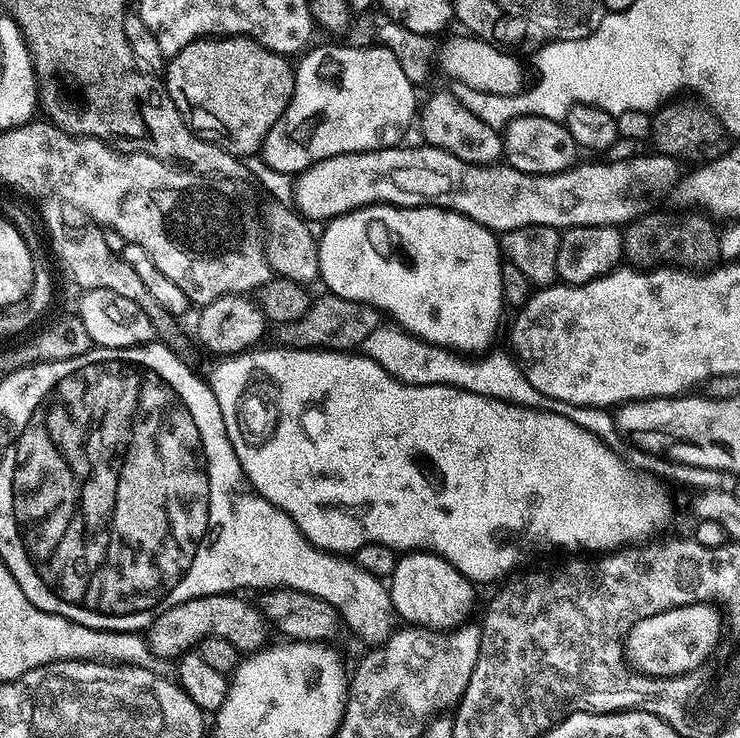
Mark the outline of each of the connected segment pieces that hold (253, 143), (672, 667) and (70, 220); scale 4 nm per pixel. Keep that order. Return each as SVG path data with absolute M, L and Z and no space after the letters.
M218 36L190 42L176 56L167 61L162 83L167 88L174 106L182 114L192 131L206 142L226 150L231 156L245 158L261 151L270 126L282 118L294 94L296 70L289 57L264 48L249 36Z
M711 603L687 604L631 625L624 637L624 655L635 671L646 676L681 676L705 663L721 639L721 613Z
M44 198L38 204L39 215L46 229L46 236L52 239L52 252L60 259L64 272L80 287L80 290L114 290L122 298L130 298L137 306L152 310L156 308L154 298L146 286L142 286L142 278L130 270L123 255L108 245L109 237L101 225L95 224L89 216L82 214L78 206L70 206L70 202L55 198Z

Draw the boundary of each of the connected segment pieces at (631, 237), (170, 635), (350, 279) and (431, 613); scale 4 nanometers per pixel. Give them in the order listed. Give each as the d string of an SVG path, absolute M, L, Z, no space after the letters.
M653 210L623 229L624 260L641 270L675 266L685 270L707 270L720 260L717 225L711 215L696 212L660 212Z
M240 594L203 596L202 598L190 598L190 602L182 602L170 610L166 610L146 629L148 648L163 661L164 659L175 661L184 653L193 651L206 638L213 636L214 638L226 638L226 642L230 642L230 646L234 646L242 654L259 653L269 643L270 625L265 620L264 613L260 611L259 607L255 603L247 604L243 600L244 598Z
M372 204L327 221L318 243L320 280L331 295L373 304L381 313L388 315L389 312L399 327L419 340L461 354L483 353L495 338L500 311L506 308L502 298L502 253L497 233L478 222L441 208L395 208L393 204Z
M413 552L401 555L394 566L394 574L390 577L390 591L392 593L392 611L401 621L417 628L434 628L447 630L457 627L469 617L468 610L472 606L473 581L468 580L450 562L433 552Z

